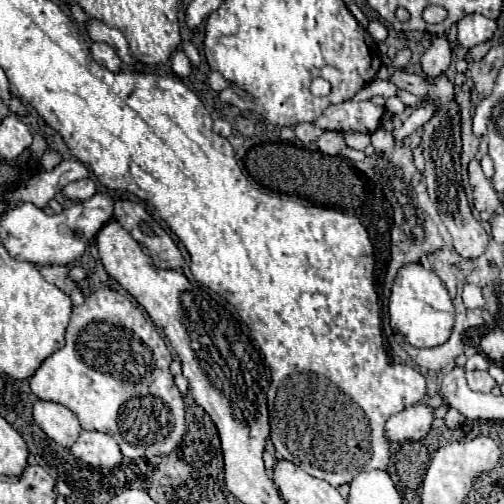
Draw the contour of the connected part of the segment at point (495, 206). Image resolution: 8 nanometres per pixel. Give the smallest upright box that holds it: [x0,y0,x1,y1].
[468,159,501,213]

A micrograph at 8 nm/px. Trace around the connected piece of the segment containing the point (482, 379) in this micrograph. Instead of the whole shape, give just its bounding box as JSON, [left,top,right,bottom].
[467,371,497,393]

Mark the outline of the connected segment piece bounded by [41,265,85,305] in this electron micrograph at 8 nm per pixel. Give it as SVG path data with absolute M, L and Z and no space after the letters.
M63 265L41 267L41 275L43 275L45 281L57 285L65 295L69 295L71 301L73 301L73 305L81 305L81 303L85 301L85 297L83 297L83 293L81 293L81 289L77 287L77 283L67 277L67 273L69 273L69 269L63 267Z

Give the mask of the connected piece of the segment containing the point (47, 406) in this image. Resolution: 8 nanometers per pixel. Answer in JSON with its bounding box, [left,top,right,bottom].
[33,399,81,449]

